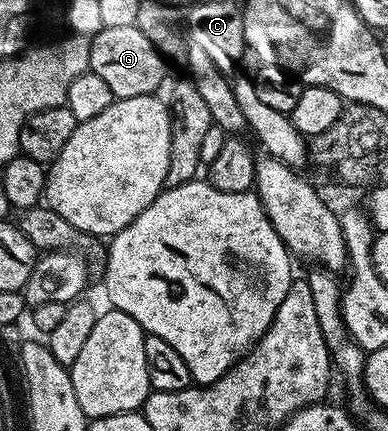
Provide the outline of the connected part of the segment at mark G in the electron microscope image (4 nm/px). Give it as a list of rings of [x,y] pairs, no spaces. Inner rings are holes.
[[[137,25],[132,27],[108,27],[99,29],[92,39],[90,48],[89,72],[100,75],[104,83],[112,91],[112,95],[119,97],[135,97],[136,95],[157,94],[162,80],[166,77],[166,65],[161,53],[152,47],[148,35],[140,31]]]

